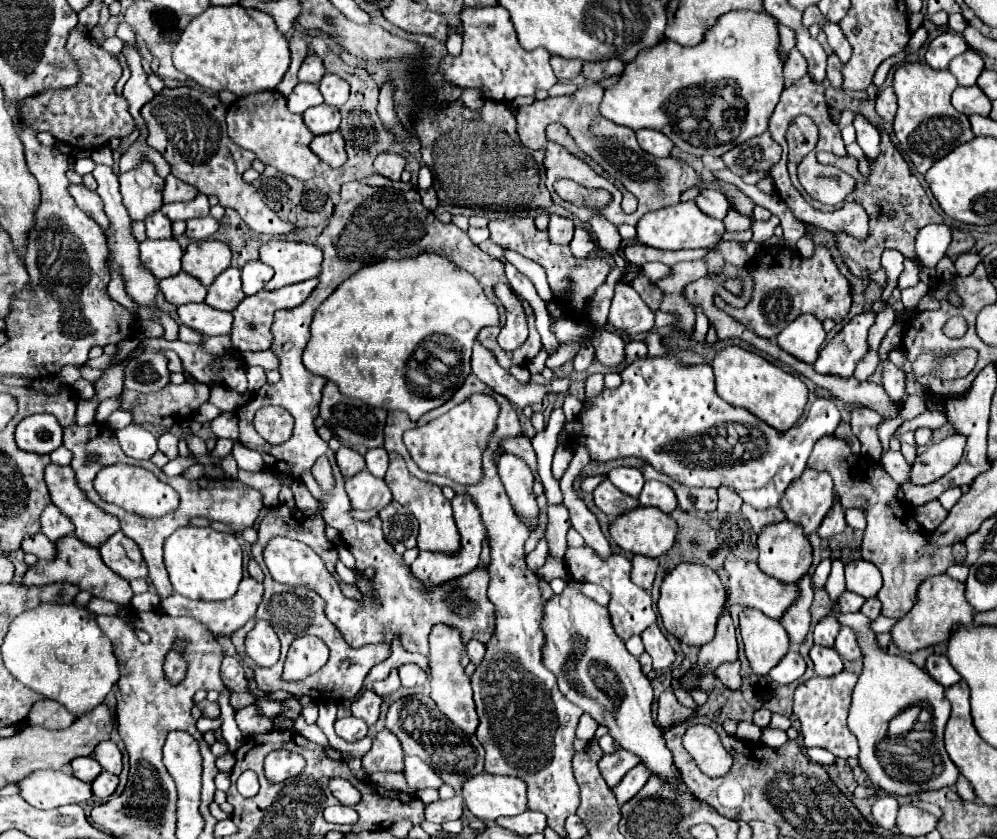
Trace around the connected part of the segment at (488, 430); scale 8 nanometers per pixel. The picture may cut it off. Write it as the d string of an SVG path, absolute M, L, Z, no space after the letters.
M472 394L468 400L452 408L448 414L420 426L416 430L408 430L404 434L404 444L410 450L414 462L424 468L424 472L446 474L462 484L478 484L484 476L482 470L482 454L488 448L488 440L496 430L496 416L500 414L498 402L488 394Z

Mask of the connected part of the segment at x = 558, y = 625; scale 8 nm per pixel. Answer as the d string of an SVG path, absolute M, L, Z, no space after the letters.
M568 580L560 594L554 594L544 602L544 666L556 674L558 688L570 702L578 704L598 724L606 726L610 736L624 750L638 754L640 762L656 778L668 782L672 788L678 788L682 784L680 768L676 768L662 730L652 720L650 706L654 700L654 690L650 680L642 674L638 658L626 650L620 636L616 636L612 630L608 608L584 596L582 586L582 582Z

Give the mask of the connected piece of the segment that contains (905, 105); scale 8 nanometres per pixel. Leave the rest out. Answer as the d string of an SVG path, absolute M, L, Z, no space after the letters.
M908 62L896 70L892 86L898 98L894 134L920 174L926 174L936 160L974 138L968 116L950 104L950 94L958 86L950 70L932 70L924 62Z

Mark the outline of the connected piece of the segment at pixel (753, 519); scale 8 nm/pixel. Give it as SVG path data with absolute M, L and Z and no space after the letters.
M742 504L742 516L752 524L752 528L756 532L760 532L764 528L764 524L772 524L772 522L780 522L784 520L784 512L780 508L766 508L766 510L756 510L748 504Z

